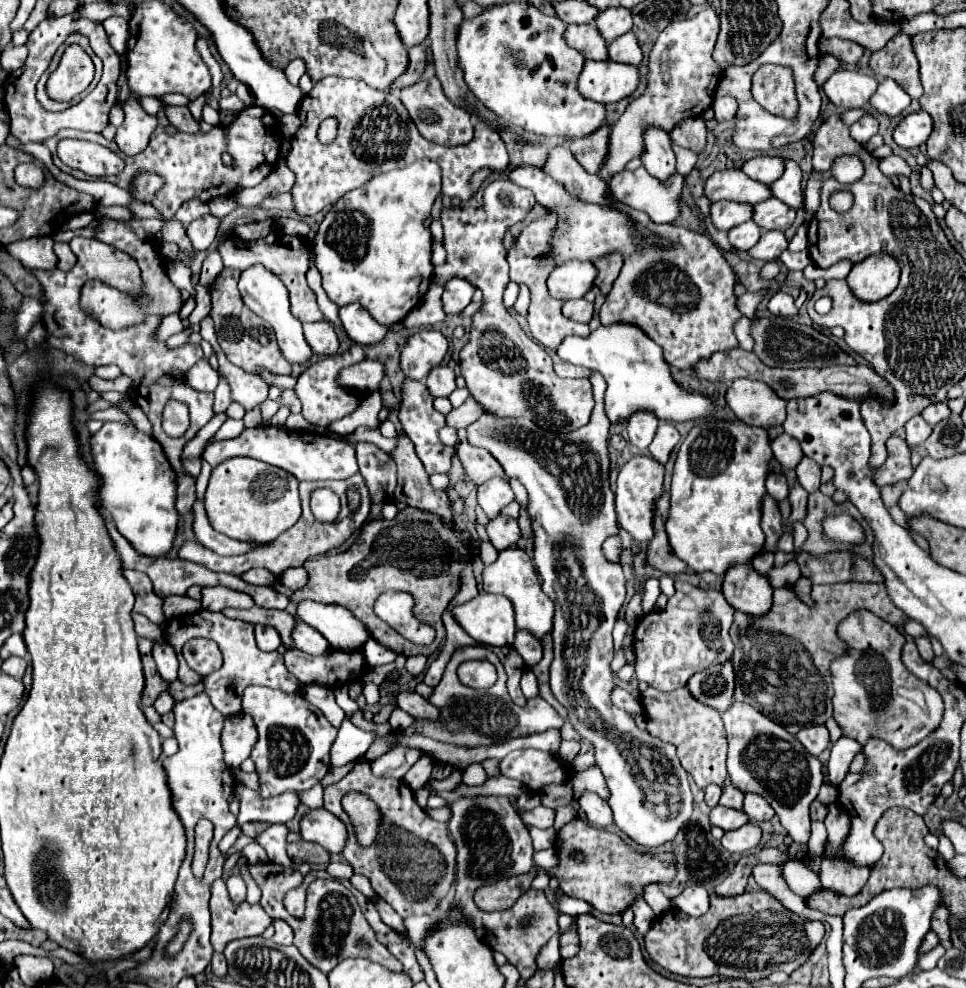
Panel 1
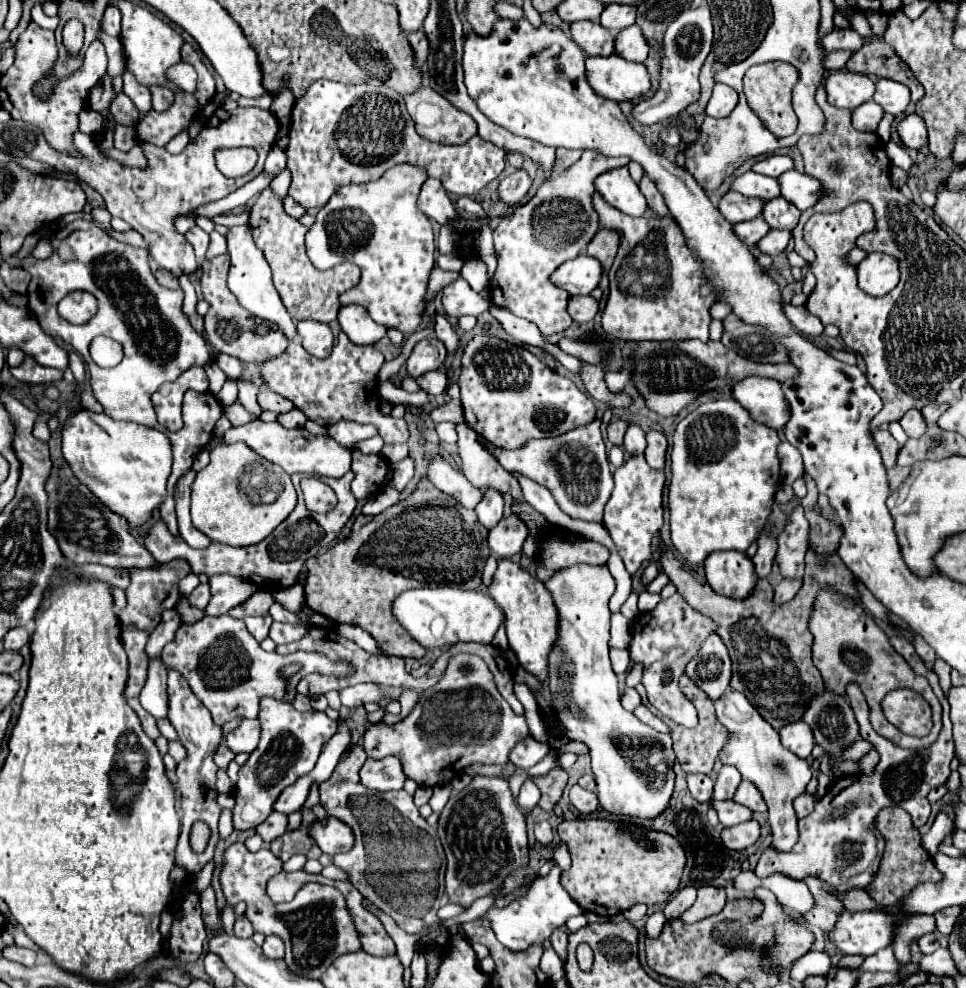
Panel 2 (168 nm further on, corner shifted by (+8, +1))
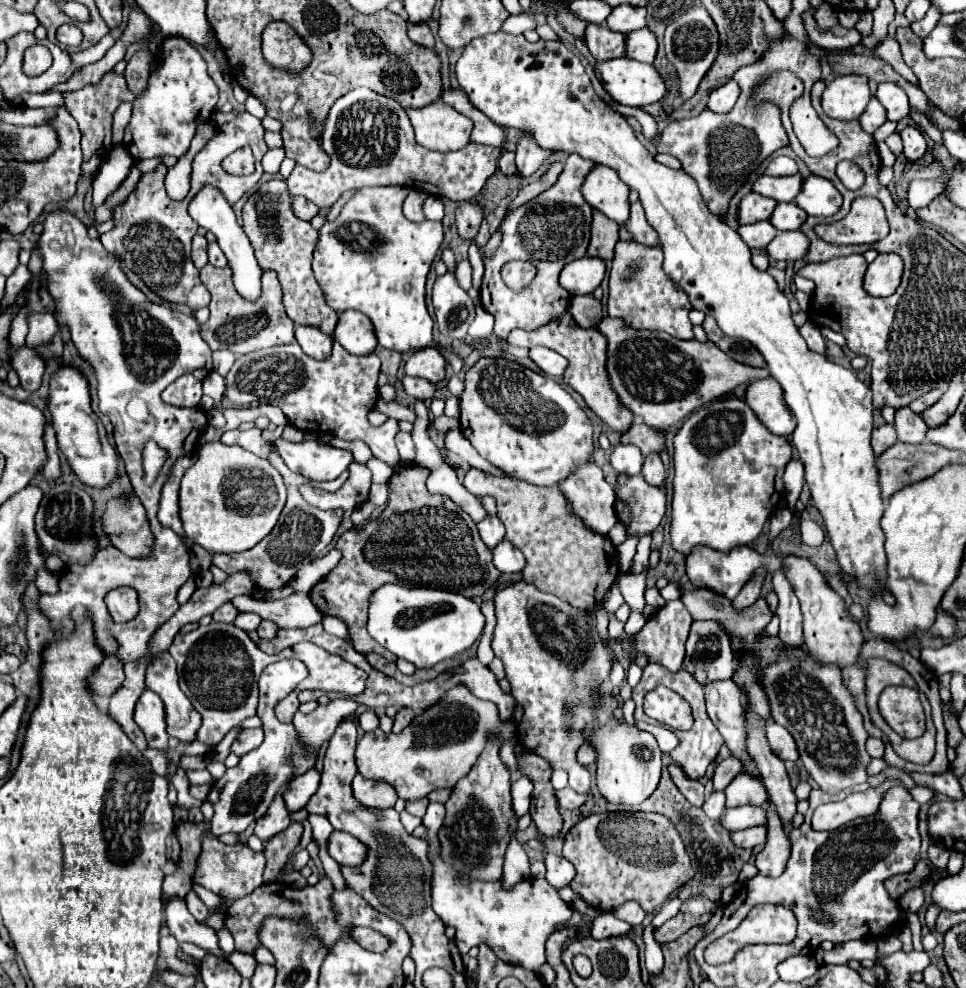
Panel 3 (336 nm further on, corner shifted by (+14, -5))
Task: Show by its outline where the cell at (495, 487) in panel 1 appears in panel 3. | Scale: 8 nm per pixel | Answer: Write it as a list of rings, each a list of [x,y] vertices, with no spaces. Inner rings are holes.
[[[486,515],[478,523],[478,531],[480,531],[482,541],[488,545],[488,549],[492,549],[494,545],[498,545],[504,539],[504,525],[496,515]]]

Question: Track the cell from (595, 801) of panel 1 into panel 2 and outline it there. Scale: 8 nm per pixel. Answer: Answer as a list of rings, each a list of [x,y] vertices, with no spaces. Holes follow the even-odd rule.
[[[572,785],[572,789],[570,789],[570,801],[572,801],[572,805],[578,809],[578,813],[582,813],[582,815],[590,815],[590,813],[594,813],[596,807],[598,807],[598,797],[596,797],[596,793],[586,791],[586,789],[582,789],[580,785]]]

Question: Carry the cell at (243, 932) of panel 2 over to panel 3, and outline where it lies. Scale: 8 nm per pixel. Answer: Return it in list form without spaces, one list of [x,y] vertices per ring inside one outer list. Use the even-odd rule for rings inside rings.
[[[322,877],[316,885],[306,885],[306,887],[292,887],[284,883],[264,883],[254,893],[232,903],[232,907],[226,911],[226,927],[230,929],[236,941],[236,949],[244,953],[252,953],[254,947],[258,945],[258,929],[266,915],[278,915],[278,917],[290,917],[290,919],[306,917],[306,921],[316,927],[316,933],[326,947],[332,947],[338,941],[338,937],[352,937],[360,947],[368,951],[376,951],[376,953],[386,951],[388,939],[376,933],[374,929],[368,929],[368,927],[344,929],[336,925],[336,915],[332,913],[332,893],[334,893],[334,885],[328,877]]]

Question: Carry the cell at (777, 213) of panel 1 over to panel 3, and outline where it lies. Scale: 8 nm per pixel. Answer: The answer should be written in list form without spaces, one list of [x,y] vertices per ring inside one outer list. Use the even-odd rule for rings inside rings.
[[[778,203],[770,217],[770,223],[778,231],[792,231],[798,229],[806,217],[808,215],[800,207],[796,207],[796,203]]]

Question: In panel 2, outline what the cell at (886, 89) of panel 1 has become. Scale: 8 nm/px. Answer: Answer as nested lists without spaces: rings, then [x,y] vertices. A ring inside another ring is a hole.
[[[880,79],[876,83],[876,93],[874,93],[874,101],[880,103],[884,107],[886,113],[898,117],[906,111],[908,103],[910,103],[910,89],[898,81],[892,79]]]

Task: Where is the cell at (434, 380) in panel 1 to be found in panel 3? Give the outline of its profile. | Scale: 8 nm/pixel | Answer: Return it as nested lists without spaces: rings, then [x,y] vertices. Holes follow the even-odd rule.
[[[404,375],[400,381],[404,385],[404,391],[410,397],[416,397],[416,399],[422,399],[422,401],[430,401],[436,395],[436,385],[432,385],[430,381],[408,377],[408,375]]]

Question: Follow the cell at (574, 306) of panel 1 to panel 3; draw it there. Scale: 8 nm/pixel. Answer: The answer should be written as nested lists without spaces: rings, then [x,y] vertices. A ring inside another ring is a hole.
[[[592,295],[572,297],[568,311],[580,327],[594,327],[602,319],[602,305]]]

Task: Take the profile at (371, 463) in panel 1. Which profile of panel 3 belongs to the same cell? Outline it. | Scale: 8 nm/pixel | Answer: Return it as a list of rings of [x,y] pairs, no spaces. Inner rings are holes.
[[[350,463],[350,477],[336,493],[316,489],[310,483],[304,483],[300,485],[300,495],[308,501],[308,505],[318,507],[320,510],[354,509],[368,499],[370,485],[372,485],[370,469],[360,463]]]

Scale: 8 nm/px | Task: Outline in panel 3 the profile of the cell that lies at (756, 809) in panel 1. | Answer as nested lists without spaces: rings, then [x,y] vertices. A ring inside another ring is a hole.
[[[740,773],[734,781],[726,787],[726,807],[740,807],[740,805],[764,805],[766,791],[756,777]]]

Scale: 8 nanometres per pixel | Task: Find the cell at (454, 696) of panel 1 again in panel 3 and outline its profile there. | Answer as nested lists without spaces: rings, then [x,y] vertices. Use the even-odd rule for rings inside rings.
[[[454,685],[438,705],[418,713],[402,733],[394,735],[382,729],[364,733],[356,747],[356,765],[364,777],[394,785],[398,797],[406,801],[422,799],[434,789],[452,789],[472,769],[476,757],[480,757],[490,741],[498,745],[506,741],[516,743],[516,725],[512,721],[500,721],[496,705],[472,697],[466,685]]]

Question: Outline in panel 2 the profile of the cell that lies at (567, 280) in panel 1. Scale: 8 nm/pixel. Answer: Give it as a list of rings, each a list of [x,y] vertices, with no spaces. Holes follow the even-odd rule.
[[[580,253],[578,257],[562,263],[554,271],[552,281],[570,295],[586,295],[594,287],[598,287],[600,277],[602,277],[600,261],[586,253]]]

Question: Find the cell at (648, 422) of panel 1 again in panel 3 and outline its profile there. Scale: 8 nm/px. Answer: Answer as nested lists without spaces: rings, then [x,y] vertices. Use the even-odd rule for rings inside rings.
[[[618,445],[612,449],[612,467],[616,473],[626,473],[626,475],[638,475],[644,463],[644,457],[636,445]]]

